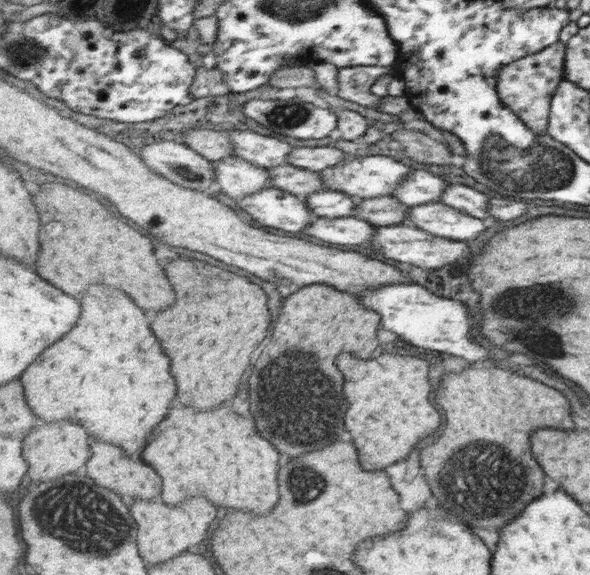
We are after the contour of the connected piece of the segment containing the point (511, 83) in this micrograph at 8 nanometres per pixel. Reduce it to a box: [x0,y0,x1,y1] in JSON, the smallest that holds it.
[499,42,567,134]

